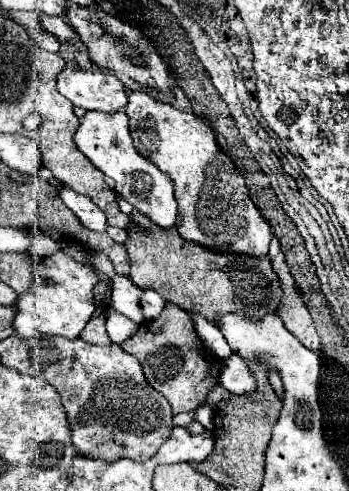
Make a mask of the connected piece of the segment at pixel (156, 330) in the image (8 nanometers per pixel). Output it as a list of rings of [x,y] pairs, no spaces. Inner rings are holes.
[[[173,302],[165,304],[159,318],[139,324],[137,332],[121,348],[139,360],[149,386],[167,398],[173,414],[197,410],[205,404],[209,390],[219,382],[221,362],[203,348],[191,316]]]

